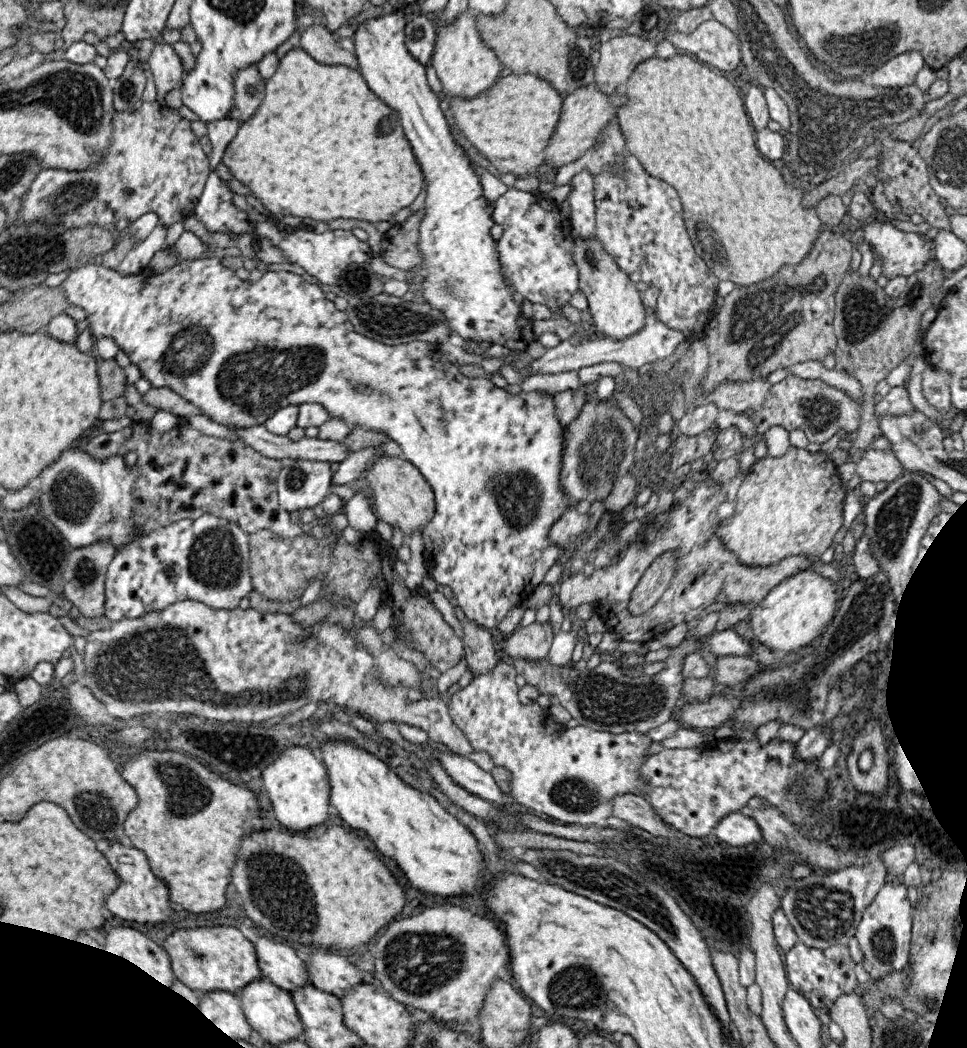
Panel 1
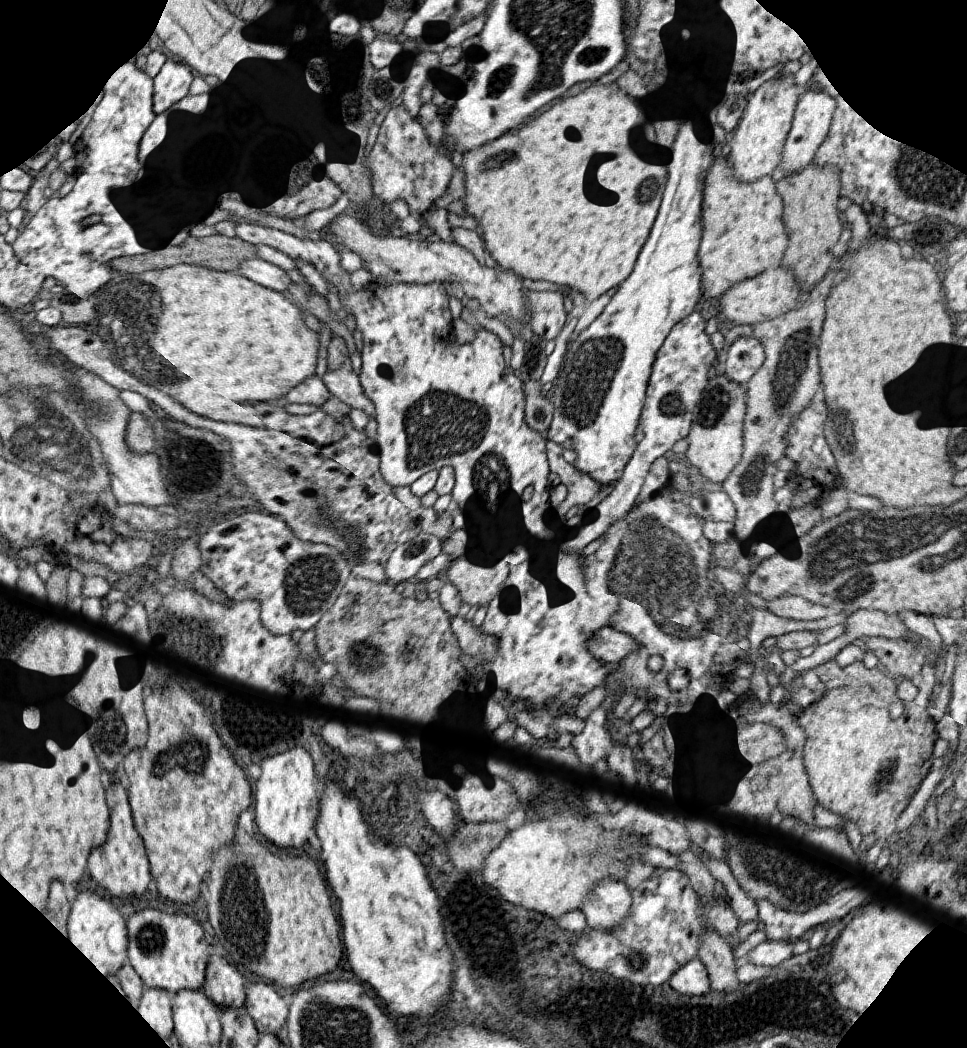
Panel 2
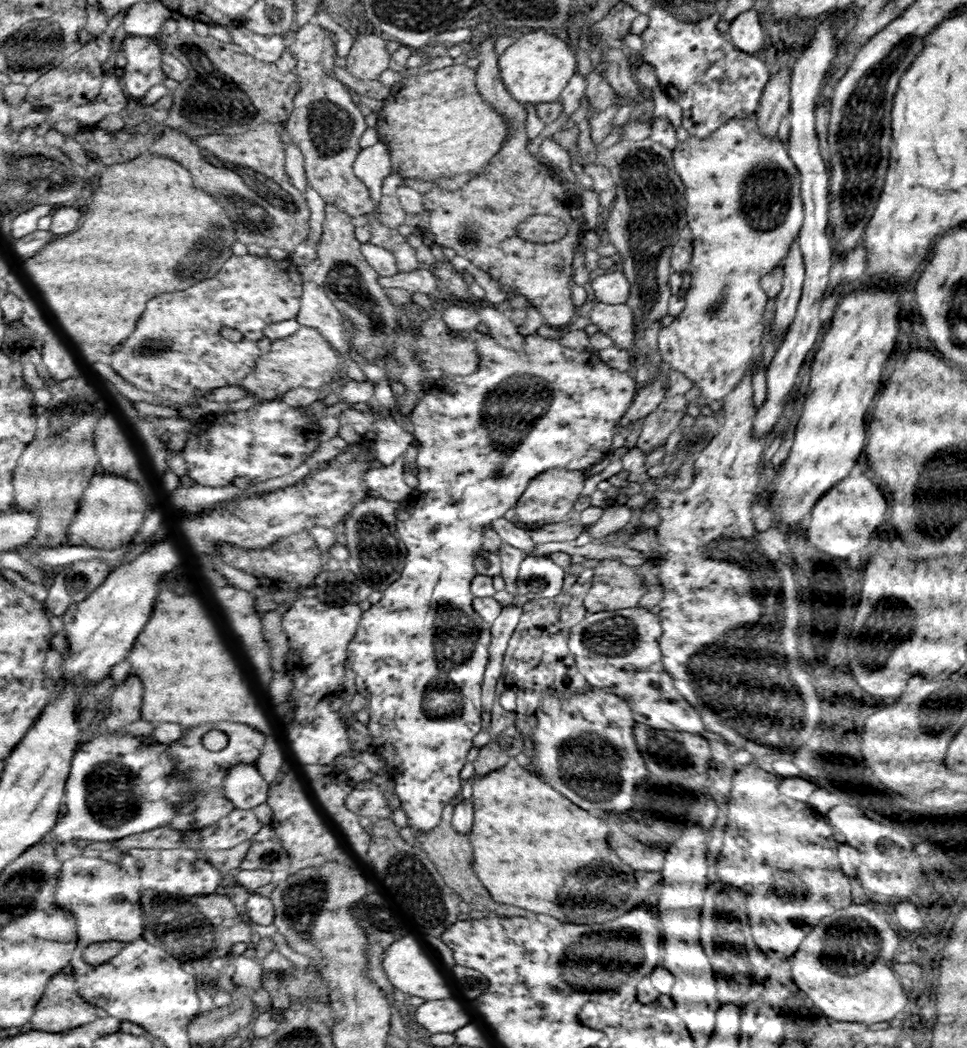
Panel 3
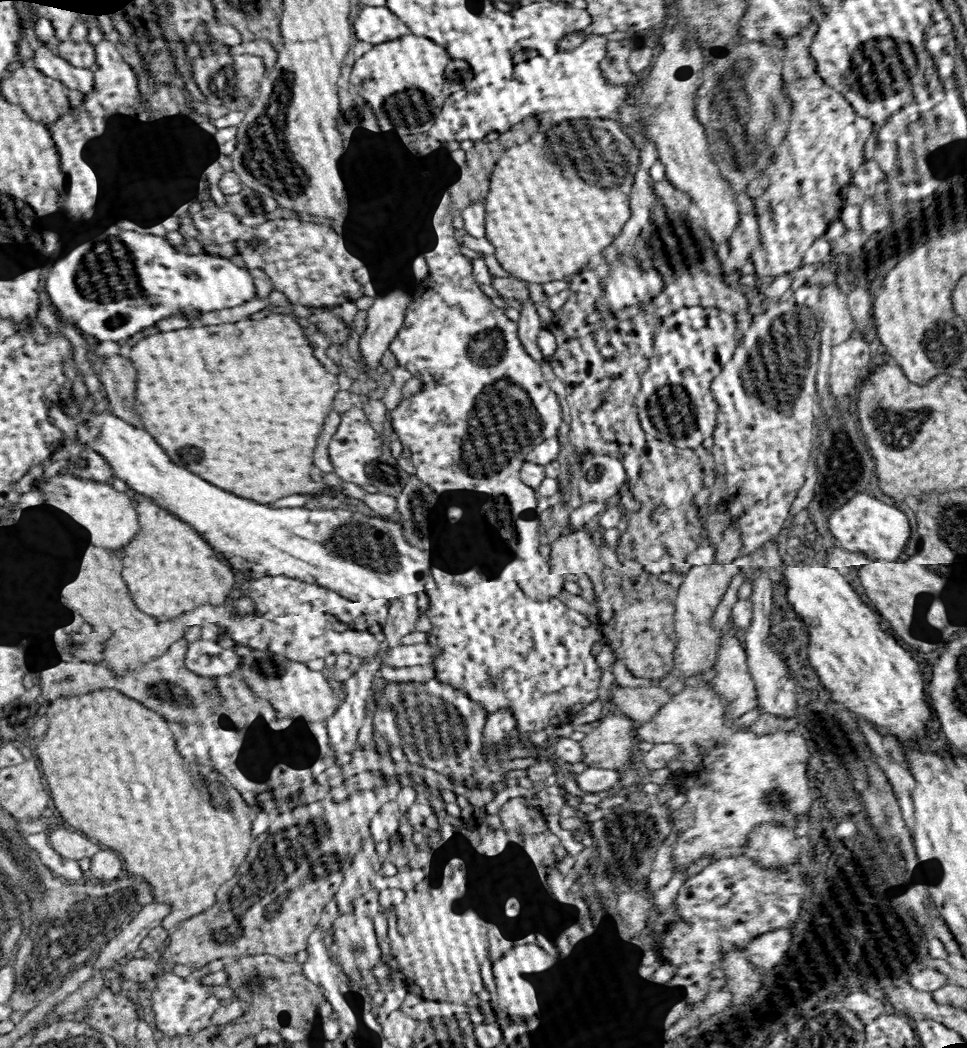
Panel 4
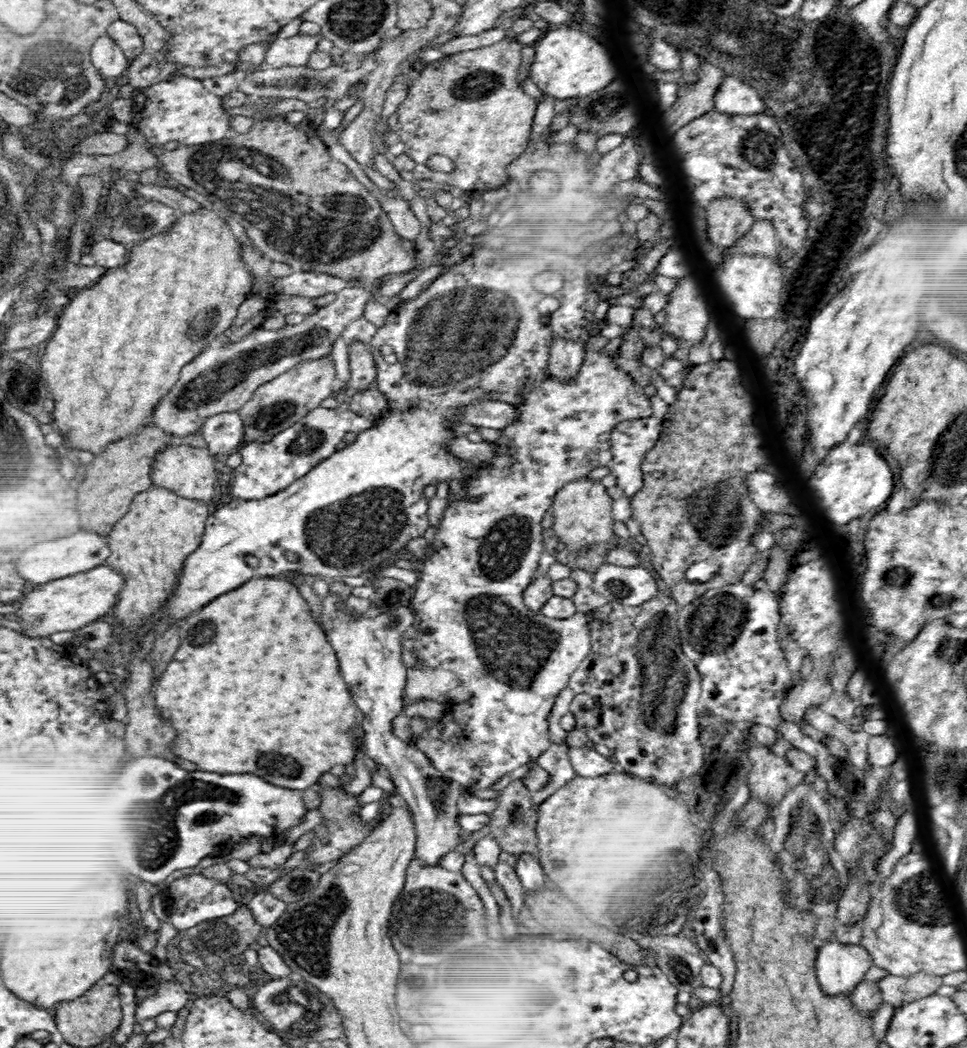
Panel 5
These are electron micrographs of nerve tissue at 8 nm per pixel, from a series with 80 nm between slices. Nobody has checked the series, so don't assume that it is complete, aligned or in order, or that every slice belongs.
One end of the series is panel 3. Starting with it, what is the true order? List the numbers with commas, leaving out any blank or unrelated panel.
3, 1, 4, 2, 5

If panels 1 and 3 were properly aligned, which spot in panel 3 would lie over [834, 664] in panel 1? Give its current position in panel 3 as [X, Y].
[582, 13]

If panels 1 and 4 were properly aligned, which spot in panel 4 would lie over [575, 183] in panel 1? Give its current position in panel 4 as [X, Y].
[193, 652]

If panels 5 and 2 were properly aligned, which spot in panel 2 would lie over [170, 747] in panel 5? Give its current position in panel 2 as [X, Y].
[595, 93]

